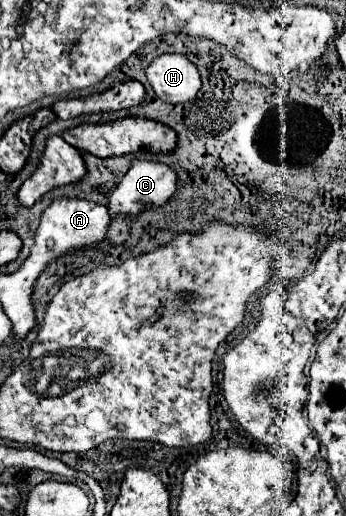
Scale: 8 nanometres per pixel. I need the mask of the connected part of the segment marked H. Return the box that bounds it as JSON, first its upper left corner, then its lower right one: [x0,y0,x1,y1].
[147,54,201,104]

